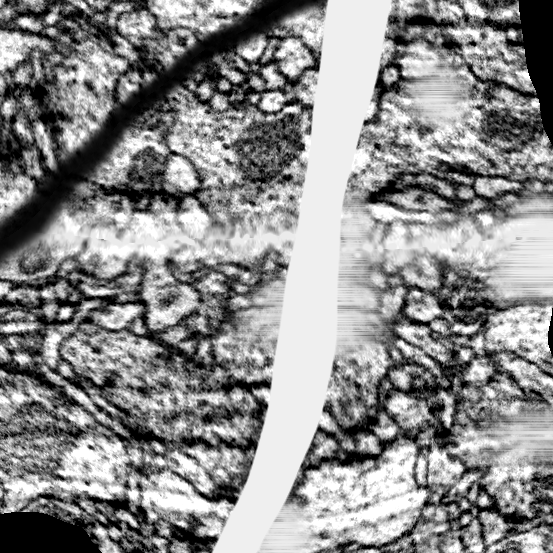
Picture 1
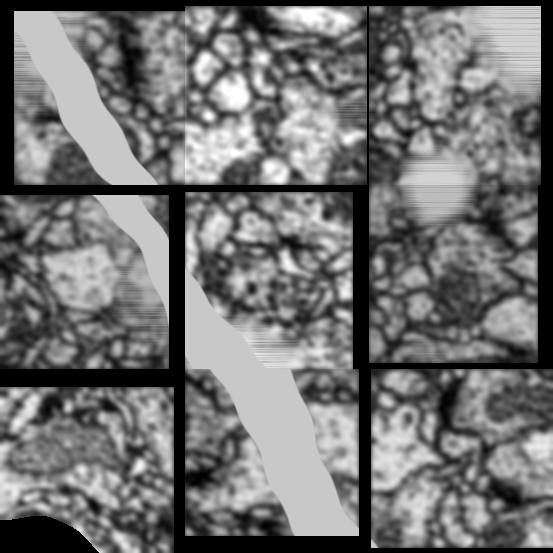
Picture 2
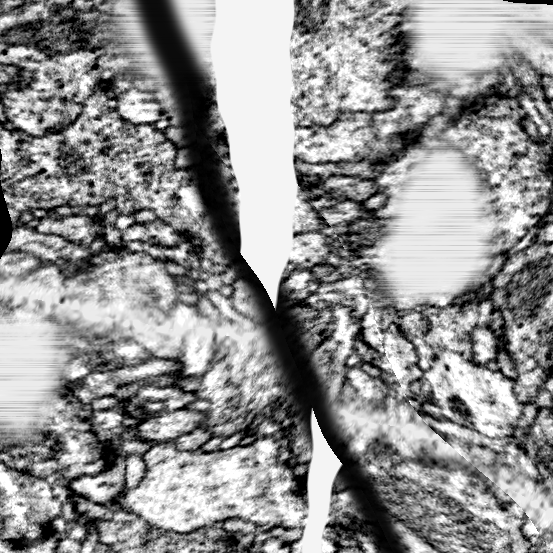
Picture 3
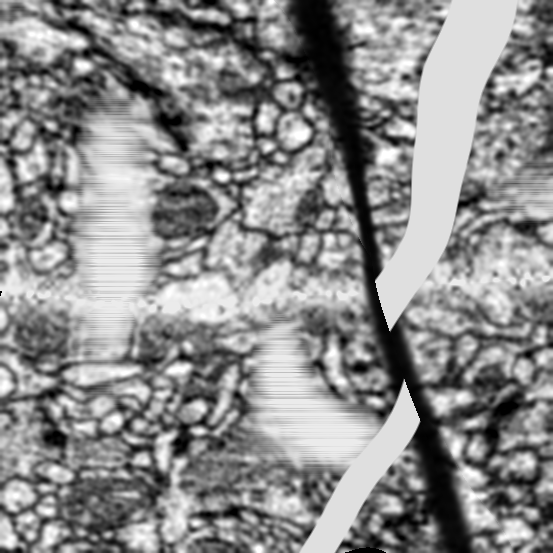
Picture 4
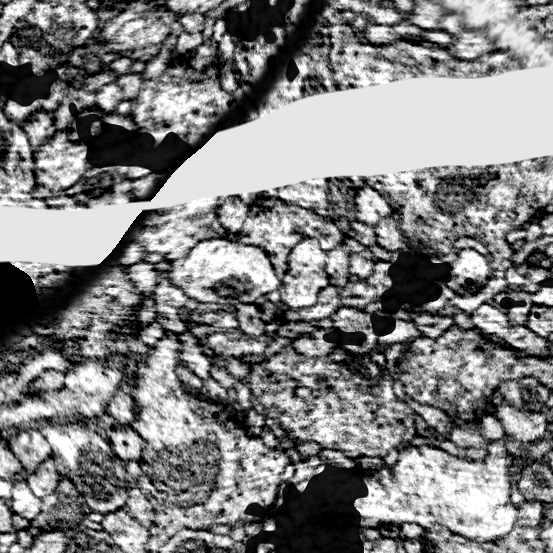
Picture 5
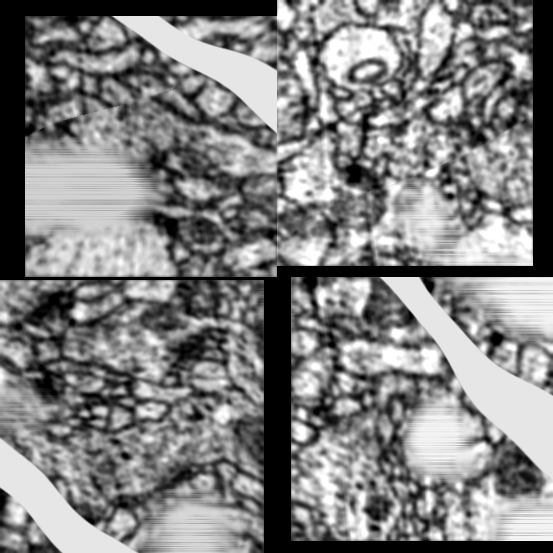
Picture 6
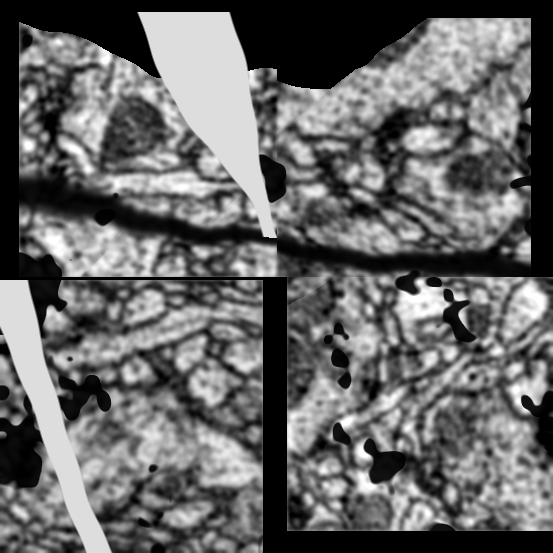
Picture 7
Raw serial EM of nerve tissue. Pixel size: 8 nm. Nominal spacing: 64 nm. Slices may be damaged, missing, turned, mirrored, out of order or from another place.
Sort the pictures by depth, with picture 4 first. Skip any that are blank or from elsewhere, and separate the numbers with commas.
4, 2, 3, 1, 5, 6, 7

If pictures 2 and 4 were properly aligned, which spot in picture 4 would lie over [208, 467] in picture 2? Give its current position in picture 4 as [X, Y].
[418, 500]

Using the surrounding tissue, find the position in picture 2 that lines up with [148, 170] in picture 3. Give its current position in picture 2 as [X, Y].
[458, 148]

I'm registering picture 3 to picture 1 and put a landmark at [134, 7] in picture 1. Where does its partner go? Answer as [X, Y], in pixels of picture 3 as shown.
[410, 88]

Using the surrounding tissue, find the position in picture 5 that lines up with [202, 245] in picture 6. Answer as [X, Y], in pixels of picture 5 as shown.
[535, 492]

